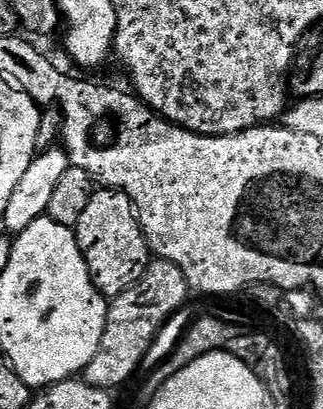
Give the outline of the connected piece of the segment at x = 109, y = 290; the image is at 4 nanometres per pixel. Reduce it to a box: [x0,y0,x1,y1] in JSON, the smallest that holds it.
[75,187,151,299]

